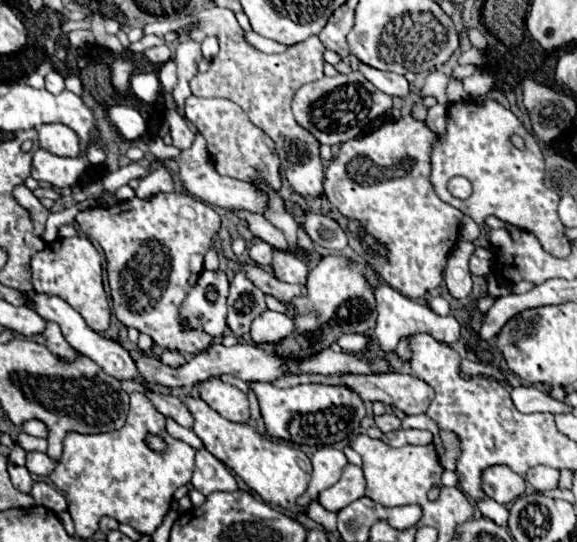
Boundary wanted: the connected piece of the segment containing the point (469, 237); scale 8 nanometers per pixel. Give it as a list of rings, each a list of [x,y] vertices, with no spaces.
[[[465,216],[461,224],[461,238],[465,238],[467,242],[473,242],[477,240],[477,236],[479,236],[479,226],[469,216]]]

